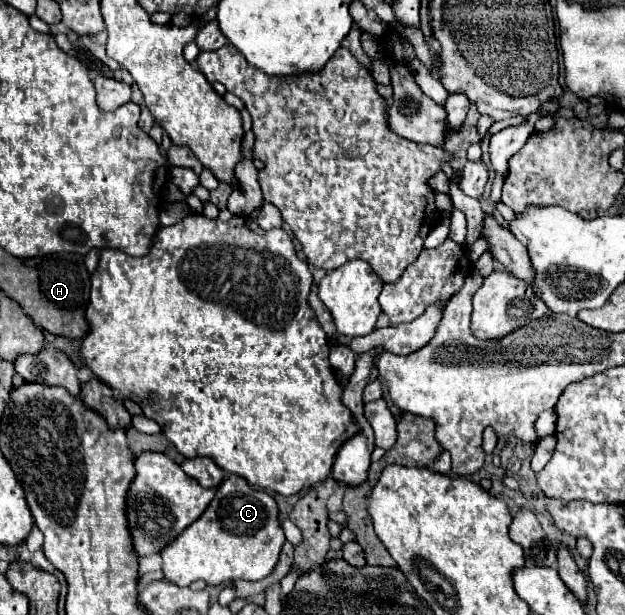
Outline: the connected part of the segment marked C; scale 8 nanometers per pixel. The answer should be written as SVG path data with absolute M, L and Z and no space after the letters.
M228 476L206 512L164 546L160 552L164 558L162 572L168 582L180 588L190 586L194 580L206 580L210 586L226 580L262 580L274 570L284 540L274 498L248 486L240 476Z

